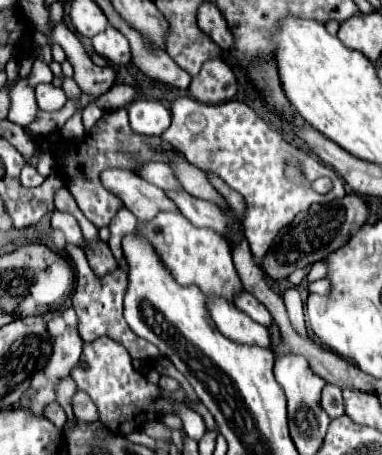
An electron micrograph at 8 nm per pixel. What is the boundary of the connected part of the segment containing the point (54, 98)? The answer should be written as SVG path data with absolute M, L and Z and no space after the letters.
M51 83L37 85L35 93L37 93L37 105L43 111L59 111L67 103L67 97L65 97L63 89L61 87L53 87Z

